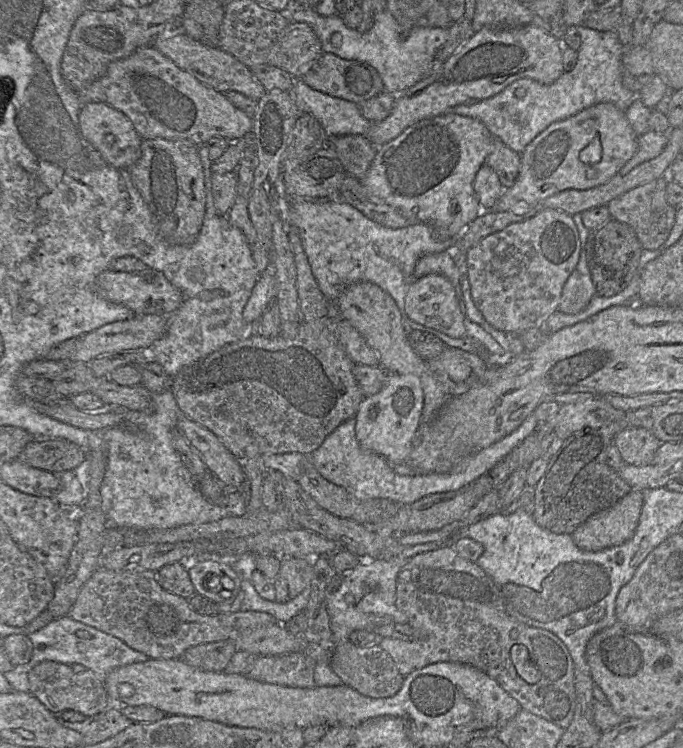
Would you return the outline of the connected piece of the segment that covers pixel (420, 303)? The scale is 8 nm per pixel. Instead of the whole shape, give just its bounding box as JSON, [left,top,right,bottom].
[405,274,465,338]

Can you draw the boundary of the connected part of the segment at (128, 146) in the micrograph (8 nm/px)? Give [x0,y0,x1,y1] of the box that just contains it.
[79,102,142,169]

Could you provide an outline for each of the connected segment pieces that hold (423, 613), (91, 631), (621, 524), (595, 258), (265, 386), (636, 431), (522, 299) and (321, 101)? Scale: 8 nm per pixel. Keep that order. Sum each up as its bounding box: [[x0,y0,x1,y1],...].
[[378,547,576,729],[4,615,150,693],[571,489,643,551],[586,218,643,297],[171,317,364,461],[613,427,660,466],[466,209,580,334],[291,79,372,138]]

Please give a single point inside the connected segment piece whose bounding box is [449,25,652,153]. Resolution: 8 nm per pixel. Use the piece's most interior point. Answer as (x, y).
(516, 115)

